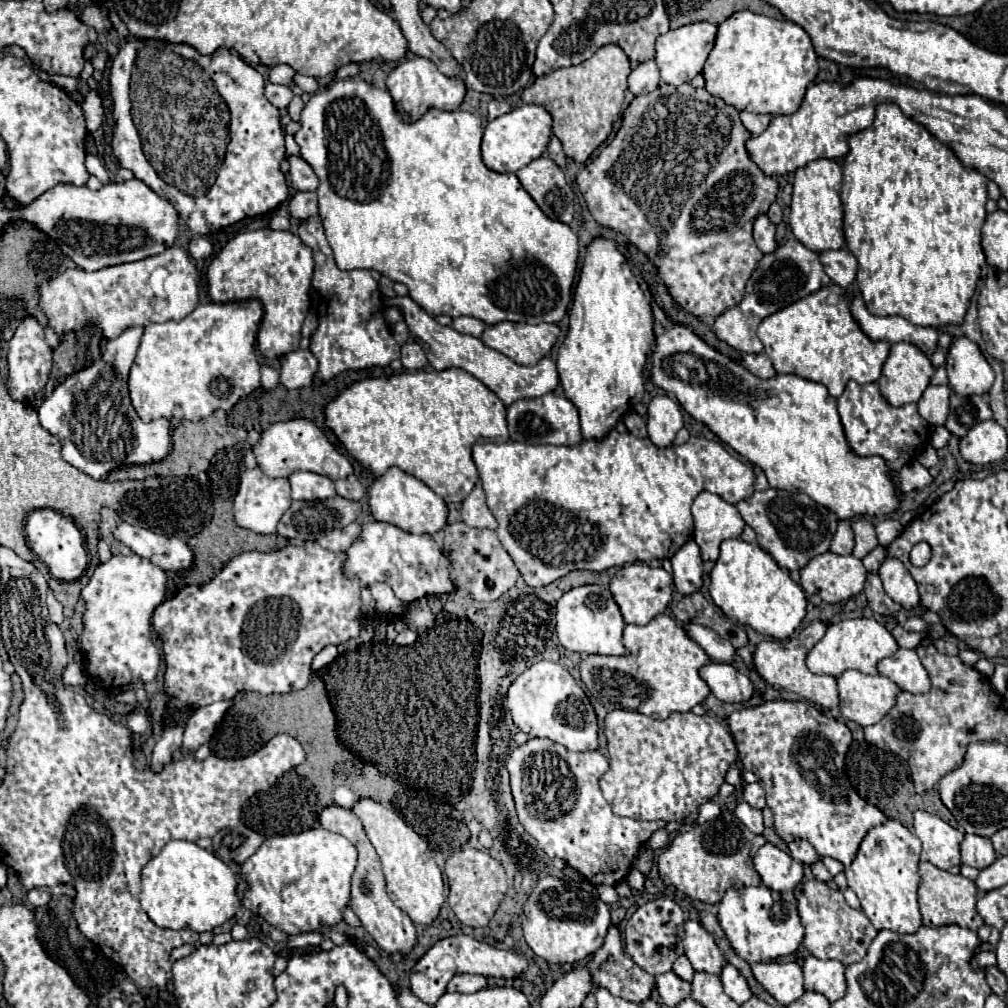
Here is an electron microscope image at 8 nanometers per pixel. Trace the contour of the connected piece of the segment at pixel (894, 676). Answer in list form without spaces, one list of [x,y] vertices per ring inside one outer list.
[[[900,648],[894,656],[878,664],[878,672],[898,684],[900,690],[910,694],[926,694],[930,690],[930,676],[922,666],[916,650]]]

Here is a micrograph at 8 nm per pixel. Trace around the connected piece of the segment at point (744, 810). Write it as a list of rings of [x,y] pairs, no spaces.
[[[740,800],[734,814],[744,822],[744,826],[748,830],[752,830],[754,834],[762,834],[764,832],[764,824],[762,824],[762,812],[750,804],[746,804],[746,800]]]

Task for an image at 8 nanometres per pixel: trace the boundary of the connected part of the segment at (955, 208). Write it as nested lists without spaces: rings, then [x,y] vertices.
[[[896,104],[878,106],[872,126],[848,136],[848,146],[850,146],[850,152],[844,158],[844,166],[842,166],[844,176],[842,176],[842,190],[840,190],[840,198],[844,204],[843,230],[844,236],[846,236],[846,248],[856,256],[858,266],[860,266],[856,282],[858,282],[858,288],[862,292],[868,312],[872,312],[874,316],[898,314],[898,316],[904,316],[906,320],[910,320],[912,324],[932,326],[932,328],[938,328],[940,324],[960,324],[968,310],[970,296],[974,294],[974,288],[980,280],[982,264],[986,262],[982,246],[980,246],[980,228],[986,220],[984,204],[988,200],[988,192],[986,192],[988,178],[974,168],[966,168],[948,144],[940,142],[922,124],[918,124],[910,116],[902,114],[902,110]]]

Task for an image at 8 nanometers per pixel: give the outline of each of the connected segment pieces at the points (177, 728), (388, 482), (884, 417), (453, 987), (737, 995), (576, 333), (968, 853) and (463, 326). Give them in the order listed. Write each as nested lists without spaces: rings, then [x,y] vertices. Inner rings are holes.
[[[174,724],[174,726],[168,726],[162,734],[162,738],[156,742],[154,746],[154,754],[152,754],[152,762],[150,762],[150,770],[158,772],[164,762],[168,762],[176,750],[180,750],[182,746],[182,736],[184,736],[184,724]]]
[[[390,468],[386,474],[374,480],[374,484],[368,490],[368,502],[370,514],[376,520],[394,524],[410,534],[436,534],[440,528],[444,528],[448,516],[444,500],[438,494],[434,494],[424,482],[402,472],[400,468]]]
[[[850,380],[846,384],[844,394],[838,398],[838,414],[842,420],[850,450],[864,458],[868,456],[884,458],[892,480],[896,480],[902,466],[914,462],[918,452],[922,452],[926,444],[930,442],[932,428],[930,424],[926,424],[926,420],[922,420],[916,404],[906,404],[898,408],[890,406],[880,394],[876,382],[860,386],[854,380]]]
[[[458,974],[448,982],[448,992],[462,992],[472,994],[488,986],[488,980],[484,976],[472,976],[472,974]]]
[[[726,964],[722,968],[722,984],[724,984],[724,992],[736,1002],[736,1004],[744,1004],[746,1000],[752,998],[752,992],[746,984],[746,978],[732,966],[732,964]]]
[[[594,238],[586,246],[584,272],[580,272],[568,334],[558,348],[558,374],[566,398],[580,412],[584,440],[600,440],[630,406],[644,396],[644,366],[654,344],[652,310],[636,282],[626,256],[612,238]]]
[[[966,834],[964,836],[964,840],[960,844],[960,852],[962,852],[962,864],[974,866],[978,870],[988,868],[996,860],[992,840],[976,836],[976,834]]]
[[[460,316],[460,318],[454,318],[452,324],[450,324],[456,332],[462,332],[462,334],[470,334],[470,336],[480,336],[482,330],[486,328],[486,324],[482,320],[476,320],[476,318],[470,318],[470,316]]]

